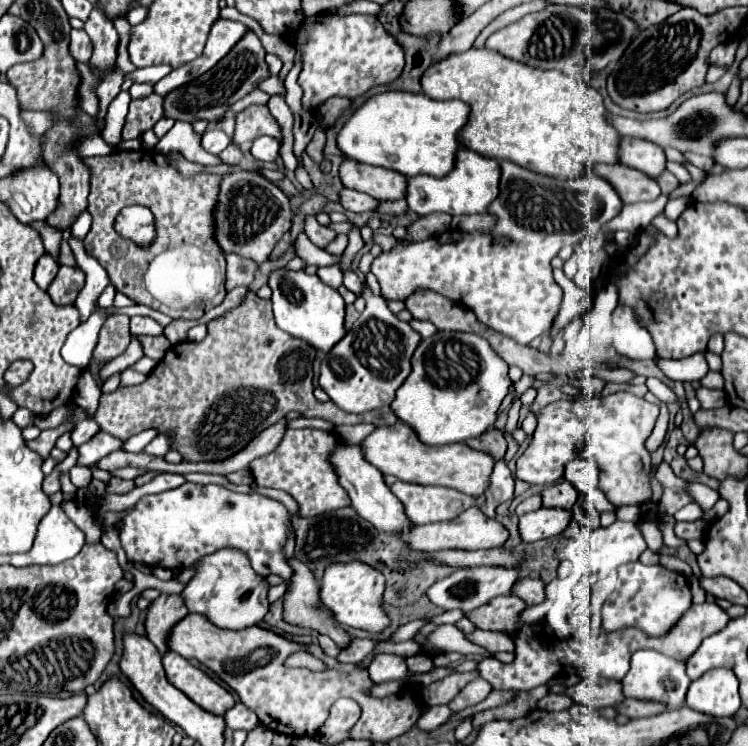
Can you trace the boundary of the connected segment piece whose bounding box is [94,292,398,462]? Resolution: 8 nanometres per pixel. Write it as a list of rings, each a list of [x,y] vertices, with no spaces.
[[[248,292],[240,306],[208,322],[208,336],[202,342],[174,344],[142,384],[120,386],[110,394],[102,394],[98,410],[94,414],[94,422],[104,432],[120,440],[128,440],[148,428],[158,428],[158,432],[172,430],[176,432],[174,448],[182,452],[184,460],[196,460],[196,462],[228,458],[228,454],[244,448],[256,434],[260,434],[260,430],[276,424],[290,410],[296,410],[308,418],[328,420],[334,426],[362,424],[362,422],[374,424],[374,426],[392,426],[398,422],[396,414],[390,408],[380,408],[380,410],[372,410],[368,414],[356,416],[356,414],[348,414],[340,410],[332,402],[322,404],[314,400],[314,394],[312,394],[314,356],[316,356],[316,350],[312,350],[308,342],[294,338],[276,326],[270,300],[258,298],[256,294]]]

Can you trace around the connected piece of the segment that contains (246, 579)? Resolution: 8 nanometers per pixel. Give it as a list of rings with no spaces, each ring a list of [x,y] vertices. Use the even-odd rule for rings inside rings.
[[[220,548],[214,554],[196,560],[192,568],[194,568],[194,576],[182,590],[182,600],[188,612],[204,614],[218,628],[230,628],[230,630],[248,628],[252,624],[258,624],[266,616],[270,608],[268,602],[270,584],[266,582],[264,576],[252,570],[242,550]]]

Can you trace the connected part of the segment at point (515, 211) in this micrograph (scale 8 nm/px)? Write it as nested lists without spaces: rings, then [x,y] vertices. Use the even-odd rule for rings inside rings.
[[[502,162],[500,194],[488,208],[498,218],[494,232],[446,230],[438,238],[422,242],[398,240],[394,248],[380,252],[372,262],[372,274],[382,286],[382,296],[406,300],[418,288],[436,290],[454,302],[462,302],[480,322],[520,344],[550,332],[562,304],[562,288],[552,278],[550,260],[562,246],[574,244],[574,232],[576,238],[594,236],[622,210],[622,200],[614,194],[612,184],[604,180],[592,184],[592,178],[596,180],[594,174],[572,182],[544,178],[512,162]],[[496,234],[510,236],[514,242],[504,248],[492,242]]]

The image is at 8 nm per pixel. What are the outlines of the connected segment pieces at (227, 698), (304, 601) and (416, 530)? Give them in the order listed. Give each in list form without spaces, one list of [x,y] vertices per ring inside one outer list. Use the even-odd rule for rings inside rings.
[[[170,650],[168,654],[164,654],[162,664],[168,680],[204,710],[224,716],[236,704],[236,700],[226,688],[216,684],[206,672],[192,666],[180,654]]]
[[[296,558],[290,560],[290,566],[294,570],[292,576],[292,588],[284,596],[284,618],[288,622],[308,626],[320,634],[328,634],[338,646],[346,648],[350,644],[350,636],[344,628],[340,628],[336,622],[330,620],[328,614],[322,614],[316,610],[318,604],[318,582],[314,580],[314,574],[308,566],[298,562]]]
[[[468,508],[458,518],[448,522],[436,522],[426,526],[414,526],[410,532],[404,532],[404,542],[408,542],[414,550],[434,552],[434,550],[488,550],[500,548],[508,540],[508,530],[494,518],[484,516],[478,508]]]

